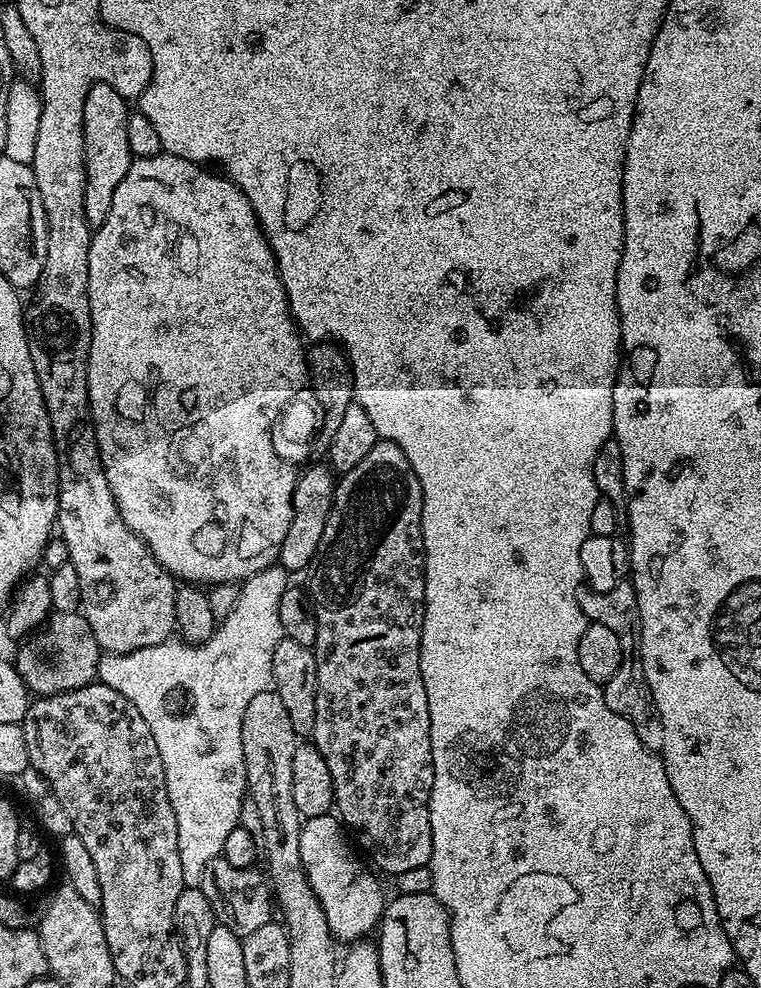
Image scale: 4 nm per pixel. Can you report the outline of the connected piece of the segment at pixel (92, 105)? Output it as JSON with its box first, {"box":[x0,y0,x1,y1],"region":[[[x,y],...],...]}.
{"box":[84,83,133,230],"region":[[[106,83],[92,84],[84,103],[84,205],[86,222],[95,230],[106,222],[110,206],[114,203],[114,190],[126,178],[133,162],[130,142],[126,139],[126,122],[130,111],[125,93],[114,90]]]}

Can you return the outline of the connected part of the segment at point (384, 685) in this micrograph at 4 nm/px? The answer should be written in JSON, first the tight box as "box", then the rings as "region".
{"box":[306,440,434,877],"region":[[[380,440],[374,446],[374,450],[370,450],[370,454],[366,454],[366,458],[362,458],[362,462],[358,462],[358,466],[354,466],[354,470],[343,473],[339,477],[330,518],[326,518],[326,530],[322,530],[322,542],[318,542],[318,550],[306,572],[306,577],[308,576],[306,591],[312,597],[318,622],[318,634],[314,645],[316,697],[314,698],[314,726],[310,733],[310,740],[316,745],[318,754],[322,754],[322,758],[326,758],[326,766],[330,766],[330,778],[334,782],[334,808],[339,819],[347,825],[358,844],[358,839],[360,839],[359,847],[361,849],[364,847],[368,851],[367,859],[381,873],[383,873],[382,871],[389,872],[393,877],[406,870],[423,868],[432,858],[432,831],[430,830],[428,799],[434,786],[434,766],[432,765],[432,747],[430,746],[430,706],[426,698],[426,686],[422,682],[422,670],[420,669],[420,639],[424,625],[423,505],[422,486],[418,482],[418,474],[414,474],[414,466],[410,466],[410,458],[406,458],[406,454],[402,454],[402,450],[394,442]]]}

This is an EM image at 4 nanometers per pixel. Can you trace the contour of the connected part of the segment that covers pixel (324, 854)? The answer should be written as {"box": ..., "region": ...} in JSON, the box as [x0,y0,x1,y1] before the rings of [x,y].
{"box":[298,815,386,942],"region":[[[335,815],[310,816],[301,823],[298,850],[302,853],[302,866],[306,870],[310,890],[314,890],[314,894],[326,914],[326,922],[330,926],[332,935],[340,942],[343,940],[348,940],[347,942],[363,941],[368,936],[367,932],[371,928],[373,931],[379,925],[386,903],[386,895],[384,896],[379,882],[376,881],[377,873],[363,859],[360,861],[356,857],[357,849],[354,844],[354,849],[352,849],[351,843],[353,844],[353,841],[350,839],[345,825]]]}

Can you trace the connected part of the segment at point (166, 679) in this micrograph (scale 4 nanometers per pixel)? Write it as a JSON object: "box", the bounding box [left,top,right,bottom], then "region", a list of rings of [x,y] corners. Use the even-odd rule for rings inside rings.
{"box":[96,563,290,885],"region":[[[279,563],[271,564],[240,584],[234,610],[230,610],[225,620],[219,621],[215,634],[204,644],[190,644],[173,638],[165,644],[136,648],[132,652],[110,652],[101,655],[98,662],[96,675],[99,683],[110,686],[110,690],[118,690],[127,700],[134,702],[134,706],[138,706],[138,714],[142,714],[146,726],[150,726],[150,734],[154,734],[154,743],[158,745],[158,754],[162,754],[166,790],[178,822],[178,858],[182,858],[185,885],[199,885],[206,866],[220,855],[230,830],[239,825],[242,802],[248,790],[246,762],[242,754],[242,718],[254,694],[262,694],[273,687],[274,646],[285,639],[282,618],[278,618],[278,604],[289,586],[290,573]],[[172,688],[185,688],[192,699],[185,716],[168,712],[168,695]]]}

